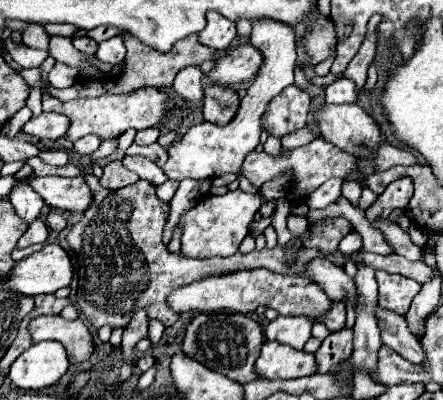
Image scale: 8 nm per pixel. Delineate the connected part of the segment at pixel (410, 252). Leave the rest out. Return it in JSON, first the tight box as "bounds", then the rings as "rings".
{"bounds":[372,218,422,260],"rings":[[[376,218],[372,222],[372,228],[380,230],[384,234],[384,240],[390,244],[390,248],[408,258],[408,260],[422,260],[422,254],[420,254],[420,248],[416,244],[412,244],[410,236],[398,226],[398,224],[392,224],[390,220],[384,220],[384,218]]]}

